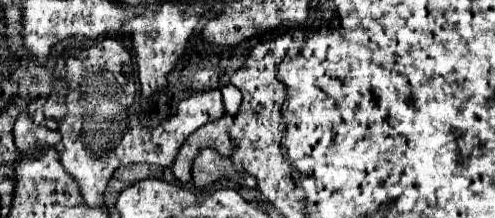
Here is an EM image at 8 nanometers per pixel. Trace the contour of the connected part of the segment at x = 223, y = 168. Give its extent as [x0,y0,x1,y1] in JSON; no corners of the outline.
[192,148,238,188]

